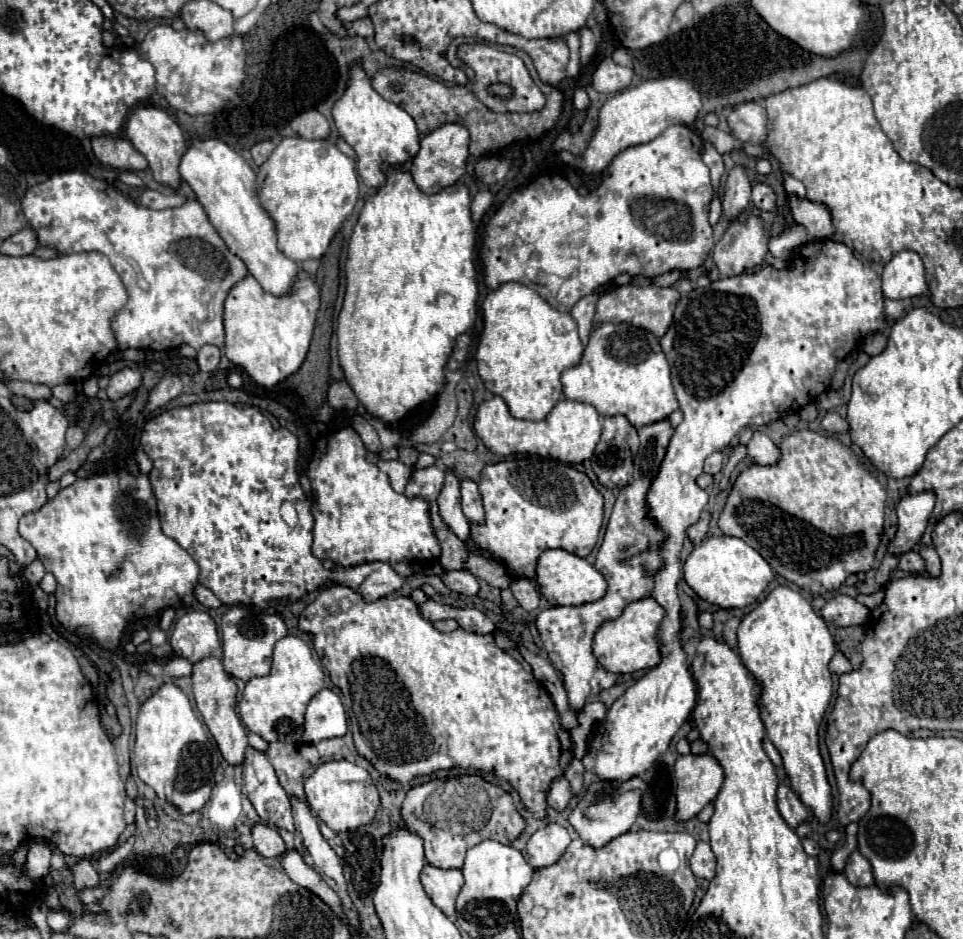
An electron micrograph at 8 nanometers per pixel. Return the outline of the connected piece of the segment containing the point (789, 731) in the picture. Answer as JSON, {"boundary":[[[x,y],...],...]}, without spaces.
{"boundary":[[[777,586],[771,590],[771,594],[753,610],[749,612],[737,632],[737,650],[741,656],[741,662],[749,670],[749,674],[755,678],[755,682],[761,686],[761,694],[757,700],[761,720],[765,724],[767,738],[773,742],[773,746],[779,750],[783,758],[785,772],[791,780],[793,790],[799,794],[801,802],[811,808],[815,818],[821,824],[827,824],[833,814],[833,796],[831,796],[831,786],[827,782],[827,770],[825,762],[819,752],[819,724],[823,720],[823,714],[829,706],[831,694],[833,694],[833,682],[831,682],[831,672],[827,668],[829,660],[835,654],[835,642],[833,636],[821,616],[813,612],[809,602],[795,590],[787,586]]]}

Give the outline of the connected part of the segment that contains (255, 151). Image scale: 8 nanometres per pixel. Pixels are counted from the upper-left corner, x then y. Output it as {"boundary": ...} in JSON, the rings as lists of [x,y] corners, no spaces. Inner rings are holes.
{"boundary":[[[271,140],[257,142],[257,144],[251,148],[251,154],[253,154],[255,164],[257,164],[257,166],[261,166],[261,164],[263,164],[263,162],[269,158],[269,154],[273,152],[273,148],[275,148],[275,144],[273,144]]]}

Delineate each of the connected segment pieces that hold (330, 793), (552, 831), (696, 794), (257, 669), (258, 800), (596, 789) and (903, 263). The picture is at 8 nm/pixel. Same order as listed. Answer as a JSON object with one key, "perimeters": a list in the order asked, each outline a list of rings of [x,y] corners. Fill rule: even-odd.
{"perimeters":[[[[347,760],[321,764],[313,772],[313,776],[309,776],[305,780],[305,794],[307,794],[307,802],[313,810],[313,814],[319,816],[337,834],[371,824],[375,818],[375,812],[381,806],[379,792],[375,788],[369,772]],[[369,784],[371,784],[371,788],[369,788]]],[[[547,824],[545,828],[537,830],[527,844],[529,864],[533,868],[555,864],[567,850],[569,842],[571,842],[571,834],[563,826]]],[[[685,754],[675,762],[677,778],[677,820],[689,820],[699,810],[715,800],[723,784],[723,768],[709,754]]],[[[233,606],[223,614],[221,620],[223,634],[223,668],[229,676],[239,680],[251,680],[257,676],[267,676],[271,670],[271,654],[277,640],[287,636],[285,622],[263,610],[253,610],[249,606]]],[[[247,748],[243,764],[243,794],[253,802],[261,820],[275,828],[295,830],[291,802],[281,788],[265,752]]],[[[631,778],[627,782],[601,782],[601,780],[597,780],[595,784],[591,784],[585,790],[583,798],[581,796],[577,798],[577,808],[571,812],[569,822],[573,824],[575,832],[587,844],[601,848],[609,840],[631,830],[637,814],[641,812],[641,798],[643,798],[647,788],[649,788],[647,782],[641,778]]],[[[909,250],[895,254],[885,264],[881,282],[883,282],[883,296],[891,300],[921,296],[927,290],[921,258]]]]}

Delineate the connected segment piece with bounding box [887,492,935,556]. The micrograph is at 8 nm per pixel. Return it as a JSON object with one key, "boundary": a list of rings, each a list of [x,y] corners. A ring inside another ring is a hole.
{"boundary":[[[921,492],[915,496],[905,496],[897,506],[897,516],[901,520],[901,526],[897,526],[895,538],[887,544],[887,554],[901,556],[915,548],[915,544],[921,540],[927,520],[931,516],[931,510],[935,506],[935,494],[933,492]]]}

